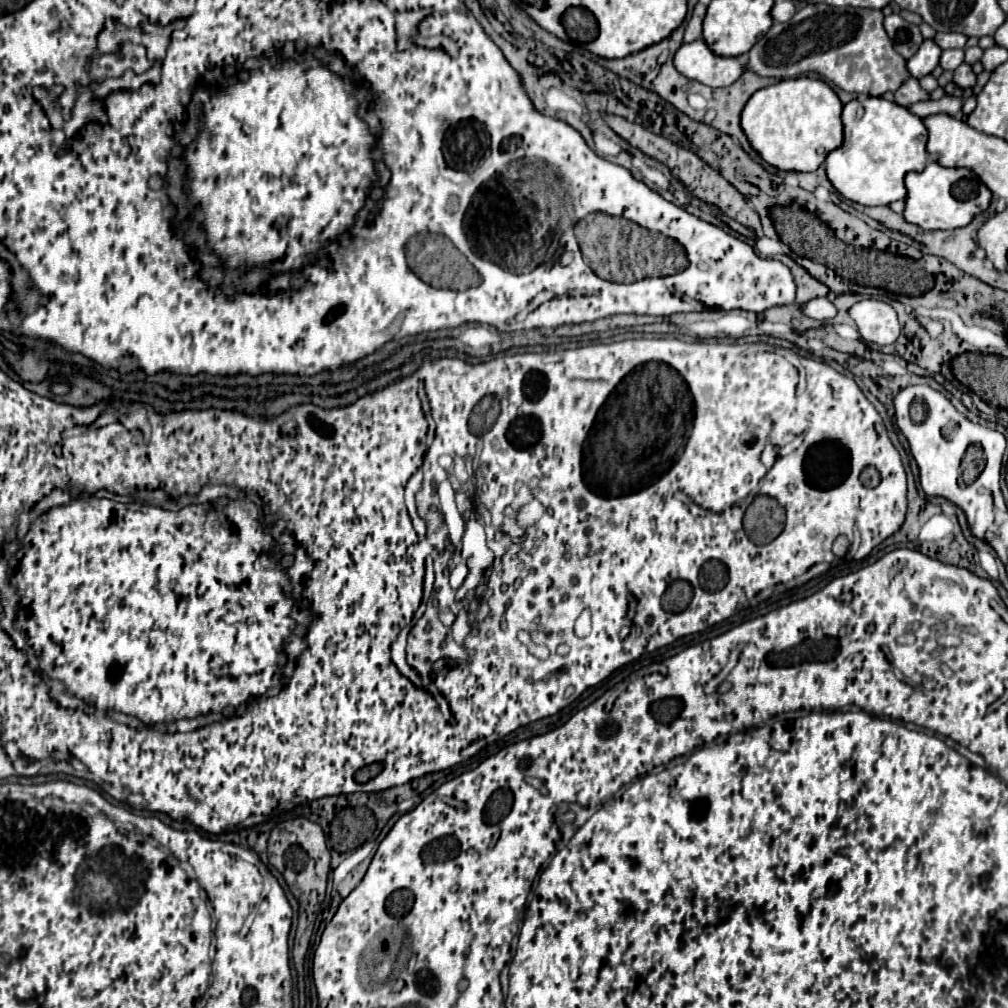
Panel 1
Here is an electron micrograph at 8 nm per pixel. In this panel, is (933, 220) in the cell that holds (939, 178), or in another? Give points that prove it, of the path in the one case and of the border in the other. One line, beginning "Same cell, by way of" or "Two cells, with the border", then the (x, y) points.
Same cell, by way of (943, 199)

